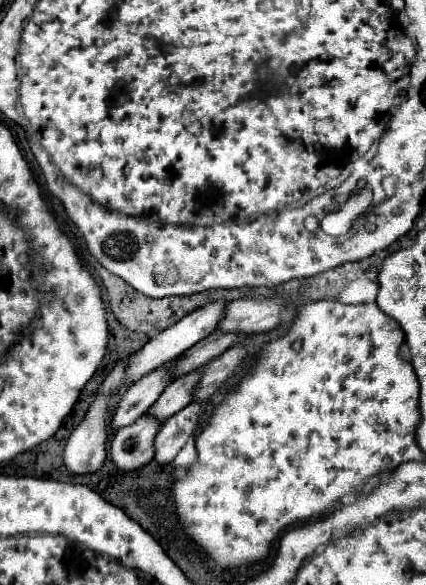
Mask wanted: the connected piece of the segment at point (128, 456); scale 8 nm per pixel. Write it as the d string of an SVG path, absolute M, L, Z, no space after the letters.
M145 414L135 424L119 430L109 446L115 468L129 472L151 462L153 440L159 428L161 428L161 422Z

